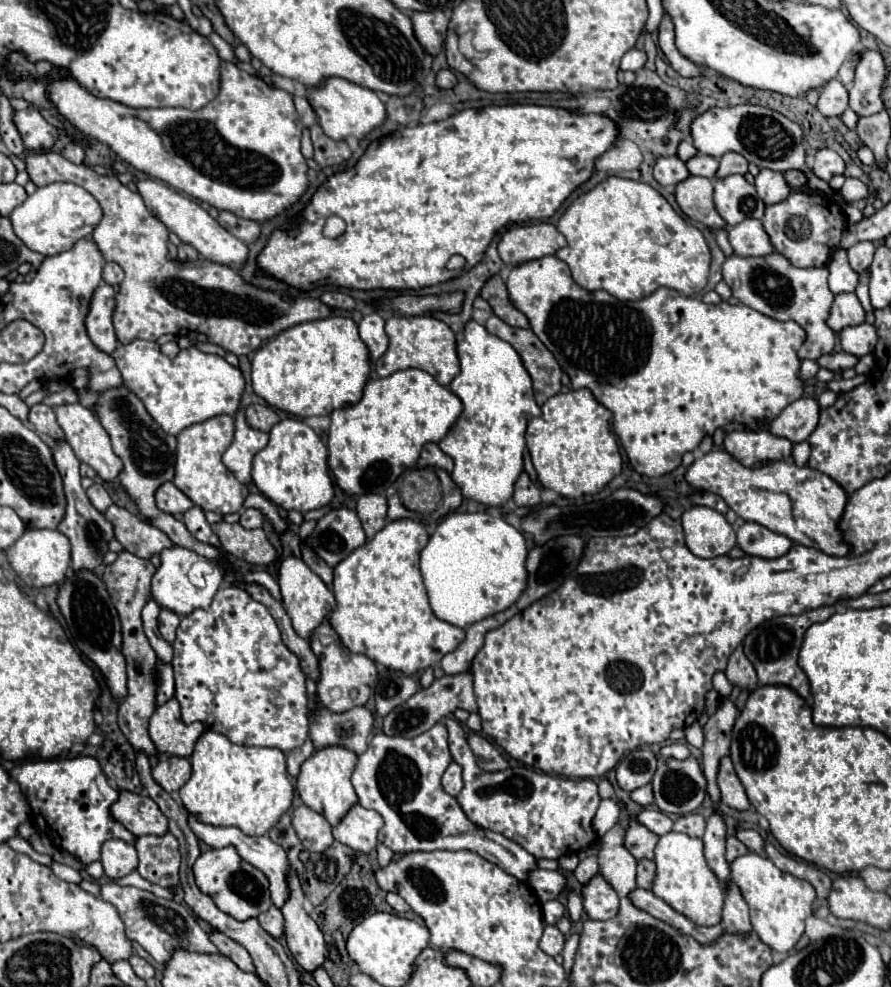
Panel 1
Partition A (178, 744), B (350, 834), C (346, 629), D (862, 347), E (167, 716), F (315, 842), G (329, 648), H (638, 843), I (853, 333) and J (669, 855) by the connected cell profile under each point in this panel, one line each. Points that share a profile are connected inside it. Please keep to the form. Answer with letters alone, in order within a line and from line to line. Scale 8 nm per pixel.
A E
B
C
D I
F
G
H
J

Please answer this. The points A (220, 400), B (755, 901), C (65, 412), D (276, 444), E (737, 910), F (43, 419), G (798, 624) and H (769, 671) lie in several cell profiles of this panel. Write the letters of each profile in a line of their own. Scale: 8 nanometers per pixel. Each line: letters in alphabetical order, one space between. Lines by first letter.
A
B
C
D
E
F
G H

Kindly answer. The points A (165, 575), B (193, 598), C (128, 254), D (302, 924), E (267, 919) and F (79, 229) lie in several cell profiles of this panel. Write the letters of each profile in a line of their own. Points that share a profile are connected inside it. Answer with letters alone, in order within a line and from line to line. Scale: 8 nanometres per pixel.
A B
C
D
E
F

